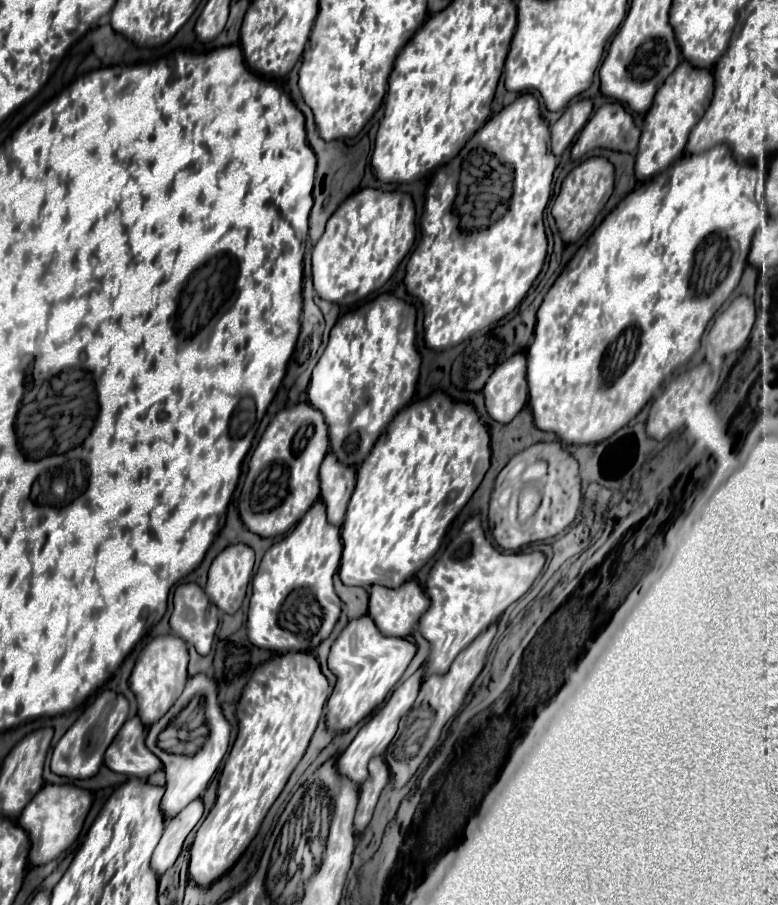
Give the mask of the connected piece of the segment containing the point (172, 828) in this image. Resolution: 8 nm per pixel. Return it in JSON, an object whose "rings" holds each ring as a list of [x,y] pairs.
{"rings":[[[194,800],[178,816],[174,816],[168,822],[164,836],[152,854],[152,868],[156,870],[158,876],[162,876],[170,866],[174,866],[176,858],[180,856],[180,850],[182,850],[186,836],[198,824],[198,820],[202,818],[202,812],[204,812],[202,800]]]}

